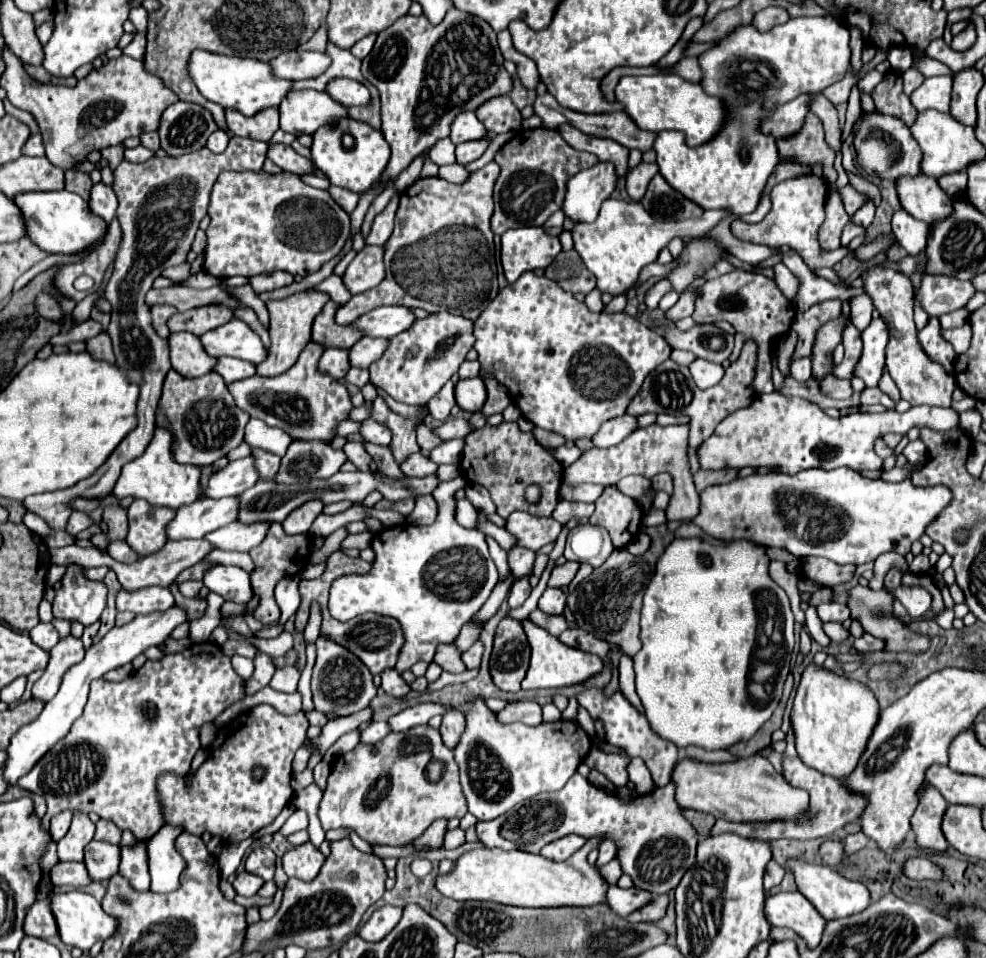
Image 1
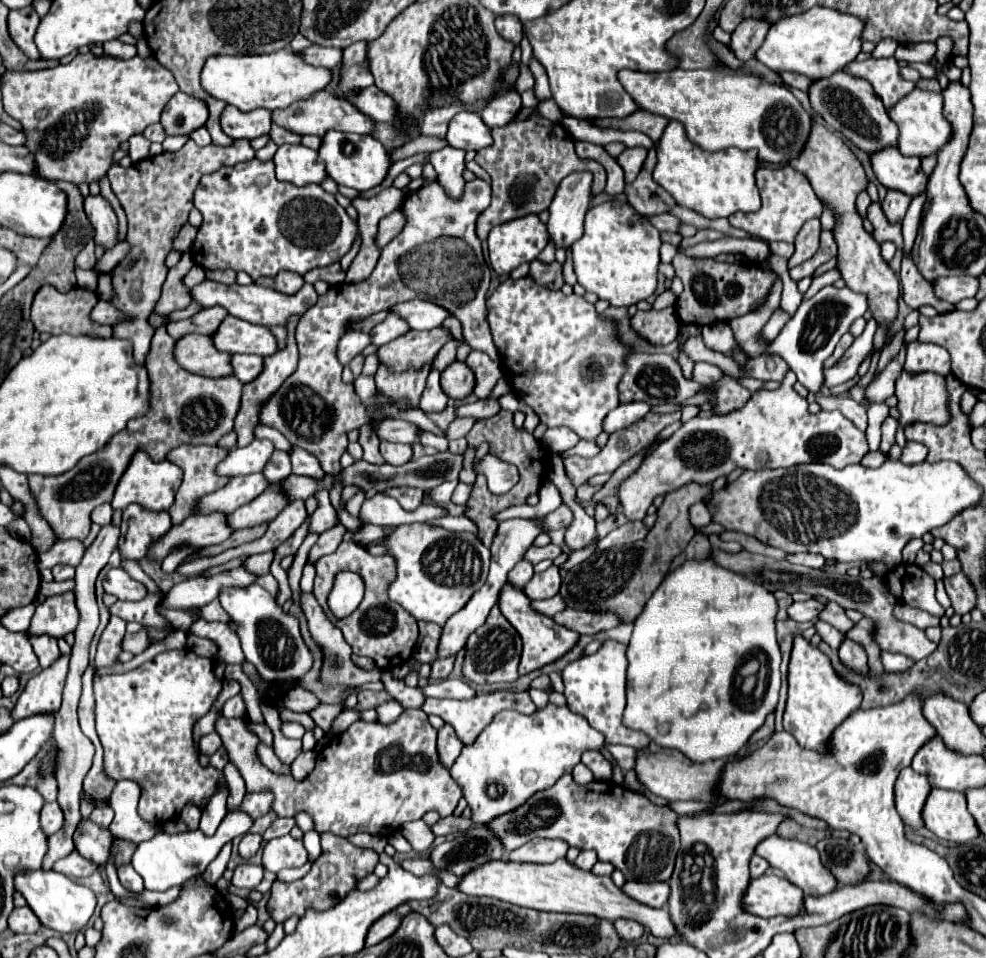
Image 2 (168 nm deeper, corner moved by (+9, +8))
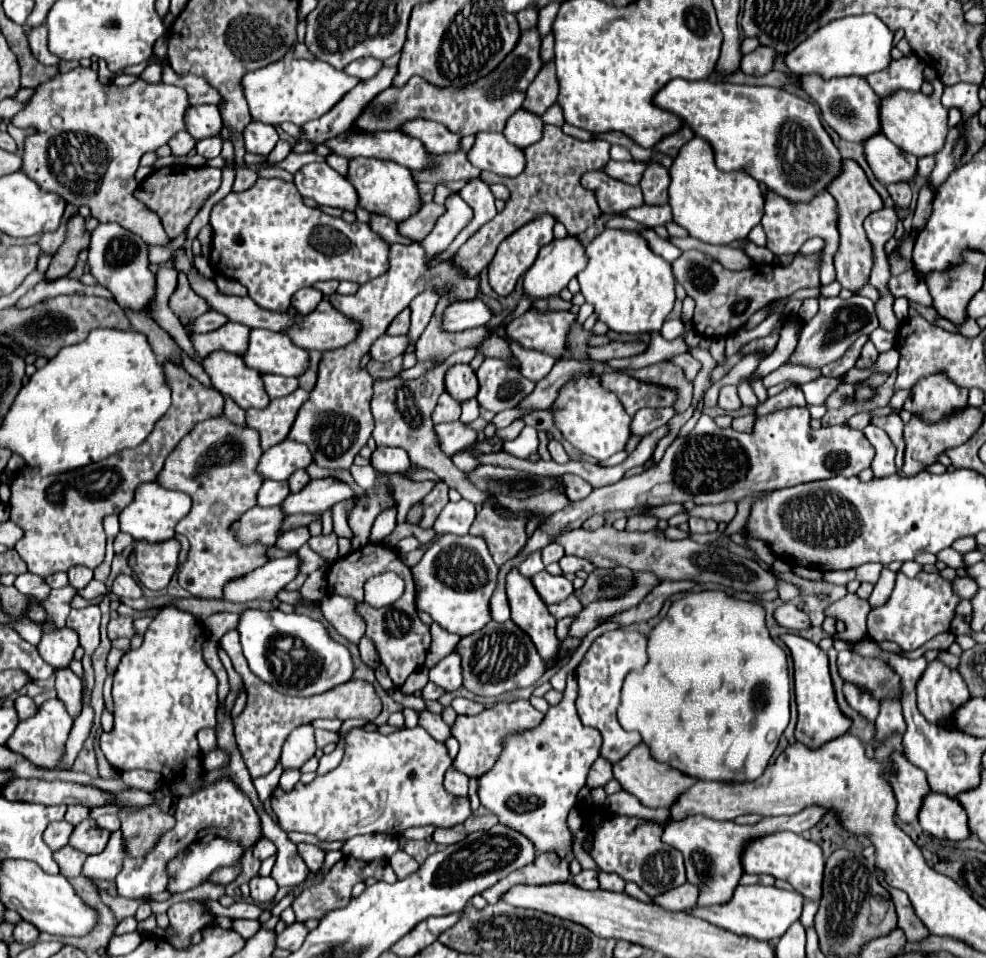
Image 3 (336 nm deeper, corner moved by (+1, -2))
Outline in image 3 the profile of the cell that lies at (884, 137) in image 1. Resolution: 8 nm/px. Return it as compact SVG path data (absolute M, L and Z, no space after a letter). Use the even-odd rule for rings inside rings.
M816 74L800 76L800 88L820 106L822 118L830 128L834 128L848 142L864 142L868 136L880 132L880 116L878 116L878 94L866 84L864 78L848 76L848 78L832 78L824 80Z

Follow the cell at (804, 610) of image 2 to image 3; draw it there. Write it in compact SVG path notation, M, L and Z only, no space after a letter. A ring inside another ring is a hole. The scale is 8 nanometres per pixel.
M782 604L774 610L774 618L780 626L784 628L794 628L794 630L806 630L810 628L808 616L794 604Z

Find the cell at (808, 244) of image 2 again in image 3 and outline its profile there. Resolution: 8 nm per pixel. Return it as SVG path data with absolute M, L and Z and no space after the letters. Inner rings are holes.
M688 250L682 252L674 262L672 262L672 274L676 282L680 282L686 290L686 294L696 302L694 310L694 328L708 338L714 336L728 336L734 334L740 326L748 322L748 318L764 308L766 304L786 298L794 294L796 290L810 286L818 288L818 262L820 254L812 256L796 256L792 264L788 266L776 266L776 264L752 264L746 270L732 272L726 270L716 258L706 256L700 250Z

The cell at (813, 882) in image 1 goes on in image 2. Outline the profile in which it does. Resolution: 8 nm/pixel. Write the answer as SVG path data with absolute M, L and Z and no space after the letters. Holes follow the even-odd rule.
M770 836L764 842L760 842L756 854L766 858L772 868L782 870L784 876L794 886L798 886L806 896L824 896L824 894L830 894L832 890L838 888L838 880L830 874L830 870L824 868L824 864L820 862L818 850L814 846L810 846L810 844L804 844L804 842L798 842L798 840L786 840L786 838Z

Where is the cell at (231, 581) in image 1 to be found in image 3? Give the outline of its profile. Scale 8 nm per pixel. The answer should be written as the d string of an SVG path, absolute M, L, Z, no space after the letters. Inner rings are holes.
M278 608L272 612L246 610L238 632L250 670L286 696L316 696L352 680L354 662L348 646L336 642L326 626L310 616L284 614Z

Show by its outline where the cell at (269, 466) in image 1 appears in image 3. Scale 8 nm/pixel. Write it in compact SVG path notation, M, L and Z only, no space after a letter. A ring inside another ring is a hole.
M304 470L304 472L294 472L288 482L290 482L290 490L292 490L292 492L300 492L300 490L310 482L310 476L308 476L306 470Z

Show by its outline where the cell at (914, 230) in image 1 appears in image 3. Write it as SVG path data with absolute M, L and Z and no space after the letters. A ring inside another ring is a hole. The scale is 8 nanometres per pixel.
M898 182L898 184L888 184L886 186L892 200L896 202L898 208L908 208L910 200L912 200L912 192L910 192L910 186L906 182Z

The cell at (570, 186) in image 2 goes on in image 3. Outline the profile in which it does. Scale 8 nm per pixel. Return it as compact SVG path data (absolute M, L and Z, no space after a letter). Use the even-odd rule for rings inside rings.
M578 238L552 240L544 246L524 276L524 294L534 304L540 298L554 298L568 286L568 282L584 268L584 246Z

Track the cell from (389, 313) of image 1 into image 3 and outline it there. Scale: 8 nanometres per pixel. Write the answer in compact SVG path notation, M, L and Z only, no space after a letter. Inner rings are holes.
M478 298L462 300L452 304L448 312L444 312L444 328L448 330L466 330L476 326L486 326L492 318L492 310Z

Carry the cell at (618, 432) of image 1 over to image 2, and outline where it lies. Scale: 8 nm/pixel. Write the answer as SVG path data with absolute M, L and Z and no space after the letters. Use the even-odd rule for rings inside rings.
M628 402L616 406L606 418L604 418L604 432L612 434L616 430L622 430L624 426L634 424L636 420L644 418L650 412L650 406L646 402Z

